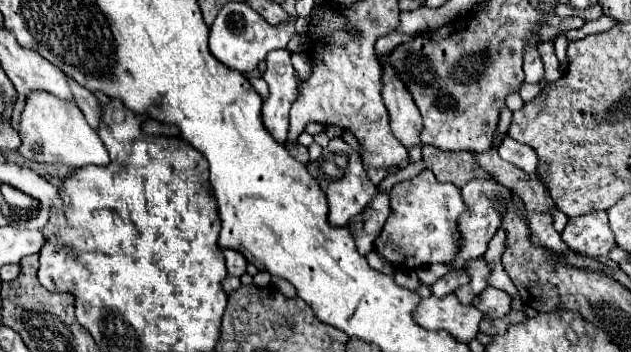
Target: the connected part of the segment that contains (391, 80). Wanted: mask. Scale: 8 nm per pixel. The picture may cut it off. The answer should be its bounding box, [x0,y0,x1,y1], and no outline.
[380,57,424,147]

